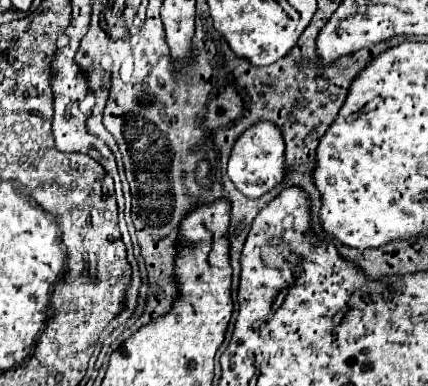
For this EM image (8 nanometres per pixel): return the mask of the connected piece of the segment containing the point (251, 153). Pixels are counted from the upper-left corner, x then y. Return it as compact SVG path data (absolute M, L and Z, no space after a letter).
M261 121L247 129L235 143L229 165L227 165L227 175L235 183L235 187L249 199L257 199L263 193L271 191L275 185L279 185L285 175L287 175L287 165L285 165L285 145L283 145L282 133L271 121Z

